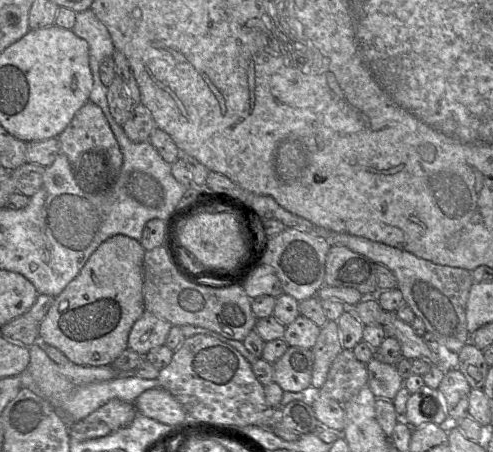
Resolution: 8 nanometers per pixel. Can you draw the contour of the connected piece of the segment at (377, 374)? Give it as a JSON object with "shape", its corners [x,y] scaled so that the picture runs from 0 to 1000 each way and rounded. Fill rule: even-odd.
{"shape":[[[757,790],[742,805],[746,854],[763,881],[797,885],[819,850],[803,808],[777,803]]]}

